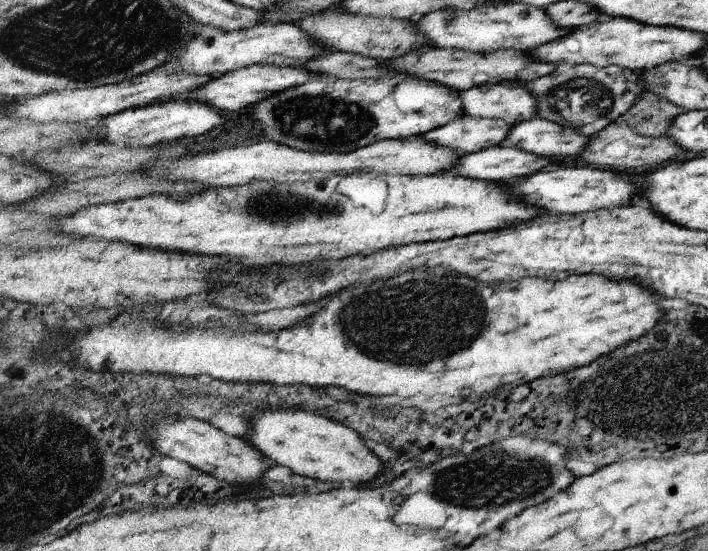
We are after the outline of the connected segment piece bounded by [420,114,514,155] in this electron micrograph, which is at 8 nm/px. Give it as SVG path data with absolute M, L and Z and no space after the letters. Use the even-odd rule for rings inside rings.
M464 114L456 121L420 137L445 147L452 147L459 154L465 155L505 143L513 126L502 119L485 119Z

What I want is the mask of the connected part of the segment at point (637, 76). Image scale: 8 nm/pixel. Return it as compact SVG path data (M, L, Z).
M579 64L565 66L557 72L537 78L528 88L536 95L538 117L592 136L623 116L637 101L639 94L646 91L647 82L641 73L620 65L599 69L589 64Z

